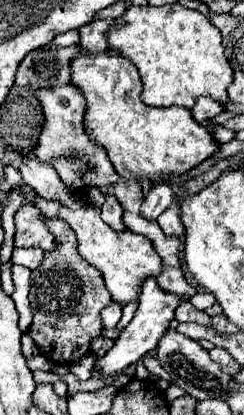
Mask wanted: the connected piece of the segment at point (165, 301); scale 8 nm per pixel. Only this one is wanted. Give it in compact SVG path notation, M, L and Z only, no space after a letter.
M144 280L142 284L142 294L138 300L138 310L132 318L132 322L122 330L122 334L118 336L118 340L114 342L114 346L96 362L96 372L100 374L100 380L106 380L110 376L122 374L130 364L138 362L146 352L154 350L158 346L158 340L164 336L164 332L168 330L172 318L174 318L174 310L180 306L180 298L166 294L158 288L156 280Z

